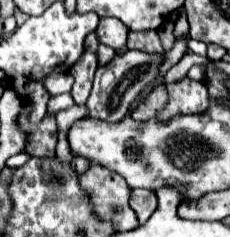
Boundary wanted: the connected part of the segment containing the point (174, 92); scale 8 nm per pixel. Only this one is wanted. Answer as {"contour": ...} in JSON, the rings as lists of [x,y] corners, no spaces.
{"contour":[[[184,77],[182,81],[176,81],[166,87],[170,101],[164,107],[164,111],[158,111],[158,119],[168,121],[178,113],[202,113],[208,107],[208,91],[202,81],[190,81]]]}

